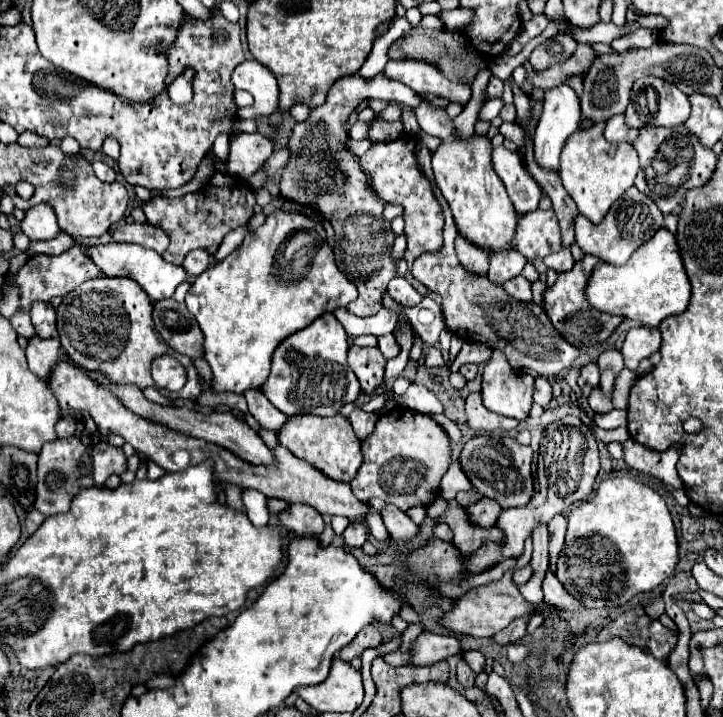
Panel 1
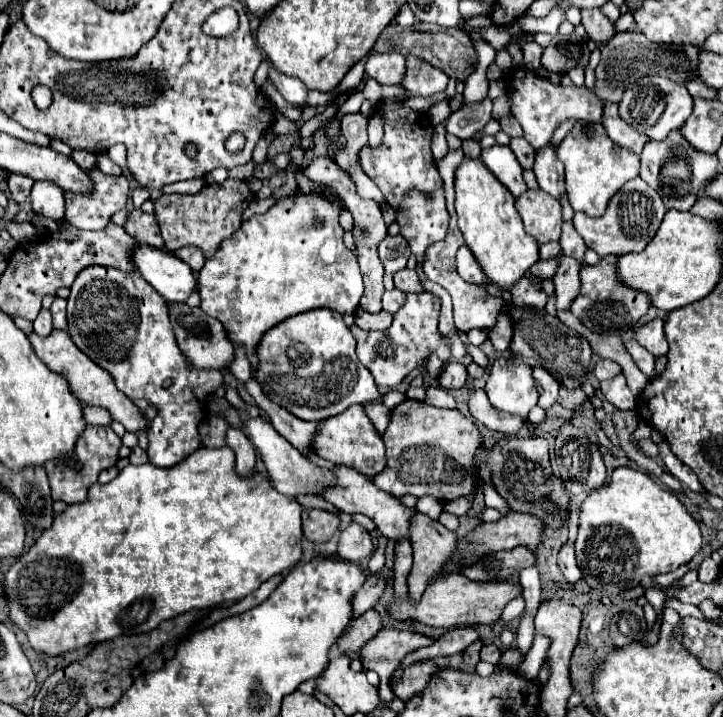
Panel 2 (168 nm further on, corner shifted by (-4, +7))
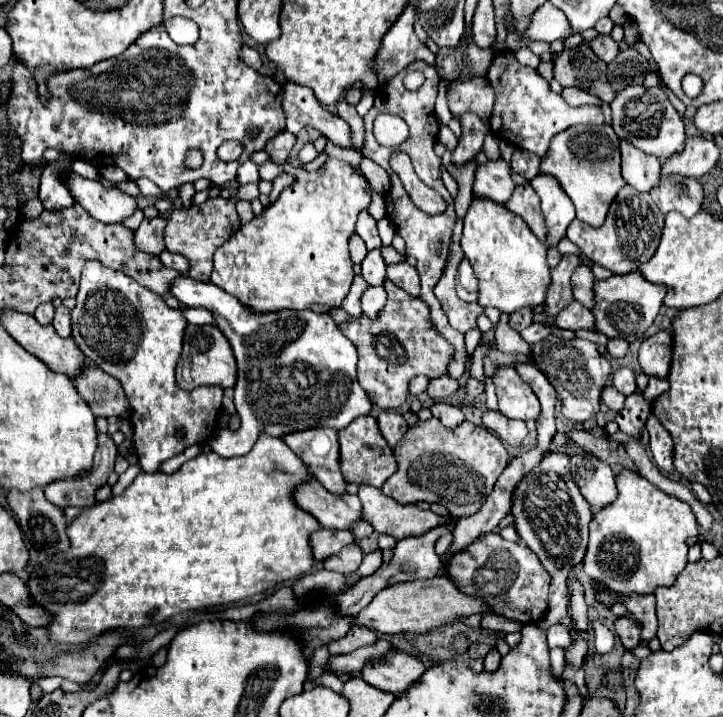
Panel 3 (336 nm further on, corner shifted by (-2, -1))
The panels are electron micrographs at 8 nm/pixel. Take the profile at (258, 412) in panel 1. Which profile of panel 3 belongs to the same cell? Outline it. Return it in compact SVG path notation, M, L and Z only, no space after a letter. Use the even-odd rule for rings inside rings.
M306 429L282 435L282 441L302 459L312 477L328 491L342 495L346 481L338 467L338 431Z

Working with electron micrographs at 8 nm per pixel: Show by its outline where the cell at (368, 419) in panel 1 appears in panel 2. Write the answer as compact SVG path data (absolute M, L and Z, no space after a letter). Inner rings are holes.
M368 403L364 405L366 415L372 419L378 433L386 433L386 427L390 423L390 409L384 403Z

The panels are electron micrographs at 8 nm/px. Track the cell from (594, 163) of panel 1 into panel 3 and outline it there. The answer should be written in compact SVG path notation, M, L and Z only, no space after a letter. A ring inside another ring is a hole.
M574 125L560 131L552 139L548 153L542 157L540 173L554 175L560 181L576 207L576 217L592 227L600 227L604 223L610 203L626 185L620 173L618 135L610 125Z

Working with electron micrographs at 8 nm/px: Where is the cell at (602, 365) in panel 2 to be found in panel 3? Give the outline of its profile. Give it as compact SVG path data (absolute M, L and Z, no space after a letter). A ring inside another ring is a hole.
M620 367L612 373L612 385L624 393L624 395L632 395L636 391L636 381L634 381L634 373L628 367Z

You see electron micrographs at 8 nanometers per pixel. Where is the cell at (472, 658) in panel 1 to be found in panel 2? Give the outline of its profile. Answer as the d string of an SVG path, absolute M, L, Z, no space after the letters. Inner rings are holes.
M484 645L482 651L480 651L480 659L482 661L488 661L492 665L498 665L500 657L502 657L502 649L496 647L496 645Z

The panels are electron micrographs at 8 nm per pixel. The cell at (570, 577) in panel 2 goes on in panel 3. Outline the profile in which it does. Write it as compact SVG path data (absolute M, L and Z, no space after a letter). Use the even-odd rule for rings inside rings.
M570 577L568 589L570 589L570 613L572 613L572 619L576 621L576 627L580 631L586 631L586 627L588 627L588 611L586 611L586 603L584 603L582 583L576 577Z

